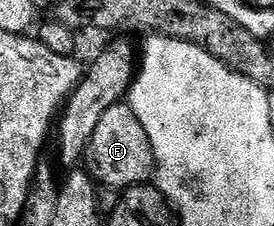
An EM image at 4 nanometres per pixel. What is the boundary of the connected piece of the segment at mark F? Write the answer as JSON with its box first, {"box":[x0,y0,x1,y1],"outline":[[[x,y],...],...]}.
{"box":[83,102,156,189],"outline":[[[127,102],[115,103],[106,113],[102,113],[94,135],[84,150],[83,170],[92,176],[102,187],[127,189],[139,183],[148,183],[156,170],[154,149],[150,145],[150,137],[146,137],[146,129],[142,129],[142,121],[134,117],[134,109]]]}

